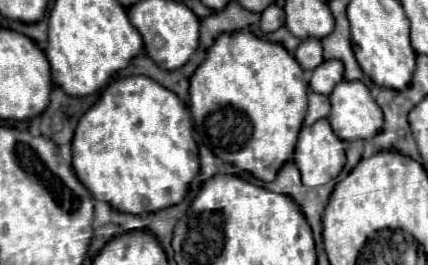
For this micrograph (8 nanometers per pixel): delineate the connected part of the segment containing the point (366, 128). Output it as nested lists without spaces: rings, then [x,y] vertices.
[[[341,81],[329,99],[329,123],[341,141],[365,141],[381,133],[383,111],[361,81]]]

